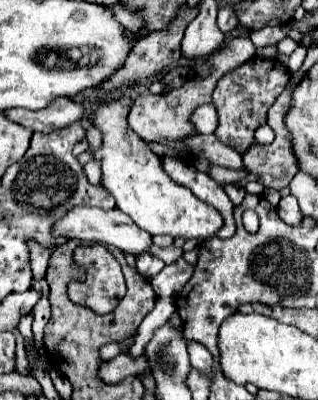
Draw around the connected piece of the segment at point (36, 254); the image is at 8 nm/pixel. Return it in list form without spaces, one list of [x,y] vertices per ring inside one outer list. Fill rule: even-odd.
[[[30,242],[30,260],[32,260],[32,272],[34,272],[34,280],[42,280],[46,276],[46,268],[48,268],[48,258],[50,258],[50,250]]]

